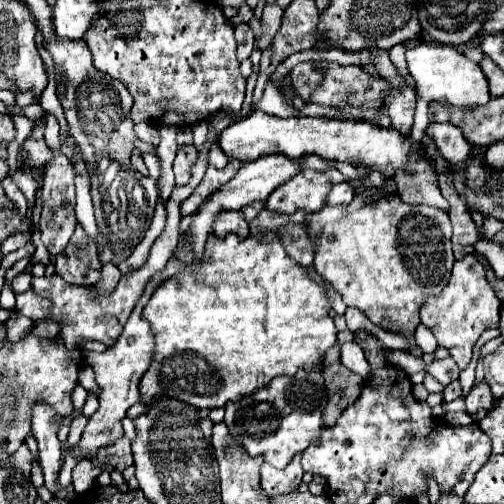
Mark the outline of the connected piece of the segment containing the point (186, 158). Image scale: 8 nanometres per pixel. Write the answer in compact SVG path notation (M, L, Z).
M192 144L178 148L176 160L174 160L176 186L184 186L184 184L188 184L188 180L190 180L190 176L192 176L192 174L190 174L190 170L192 170L192 166L194 166L196 158L198 158L198 150L196 150Z

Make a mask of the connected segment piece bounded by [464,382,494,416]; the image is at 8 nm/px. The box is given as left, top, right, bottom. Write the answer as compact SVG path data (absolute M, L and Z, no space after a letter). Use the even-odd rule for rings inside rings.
M480 382L480 384L474 384L474 388L470 390L470 394L466 396L464 402L466 402L466 412L470 416L474 416L478 412L478 408L484 408L484 404L494 404L494 398L492 398L492 392L486 386L486 382Z

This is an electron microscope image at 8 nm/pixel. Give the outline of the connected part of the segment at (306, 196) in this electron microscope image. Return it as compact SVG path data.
M302 170L286 184L278 186L266 200L268 210L278 212L296 212L296 210L310 210L318 212L326 206L328 192L332 190L332 182L324 172L318 170Z

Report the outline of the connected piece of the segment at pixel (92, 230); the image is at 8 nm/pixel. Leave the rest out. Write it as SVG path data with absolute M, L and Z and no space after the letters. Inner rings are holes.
M82 176L74 178L76 184L76 218L82 226L82 230L96 240L98 228L96 228L96 218L94 218L94 208L92 208L92 198L90 198L90 182L84 180Z

